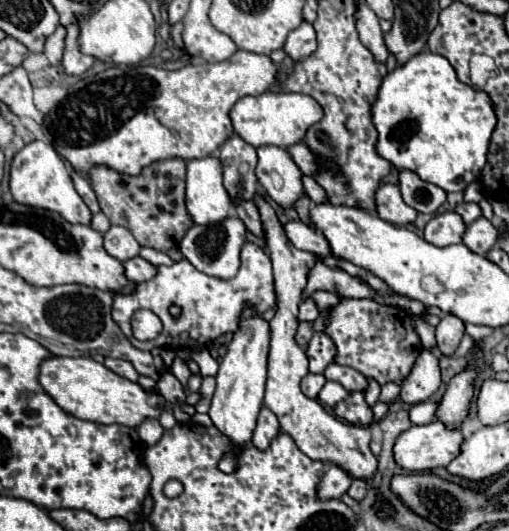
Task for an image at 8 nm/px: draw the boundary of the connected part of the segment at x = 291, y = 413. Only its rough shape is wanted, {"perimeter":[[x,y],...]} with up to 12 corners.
{"perimeter":[[261,199],[277,309],[265,387],[285,433],[313,461],[373,481],[371,429],[337,421],[303,395],[297,307],[315,255],[293,245]]}

